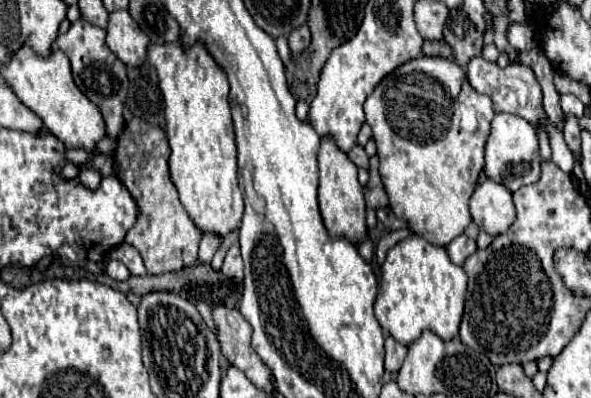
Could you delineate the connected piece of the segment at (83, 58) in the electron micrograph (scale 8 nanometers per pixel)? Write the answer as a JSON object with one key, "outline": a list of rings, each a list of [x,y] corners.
{"outline":[[[77,20],[71,24],[71,28],[67,30],[67,34],[59,36],[55,40],[55,44],[59,46],[59,50],[63,50],[67,54],[67,58],[71,60],[71,72],[73,72],[73,80],[77,84],[77,88],[101,110],[101,116],[105,120],[105,132],[109,138],[117,138],[123,130],[123,104],[127,98],[127,90],[129,90],[129,80],[125,74],[125,64],[109,50],[109,46],[105,44],[105,30],[97,28],[85,20]]]}

